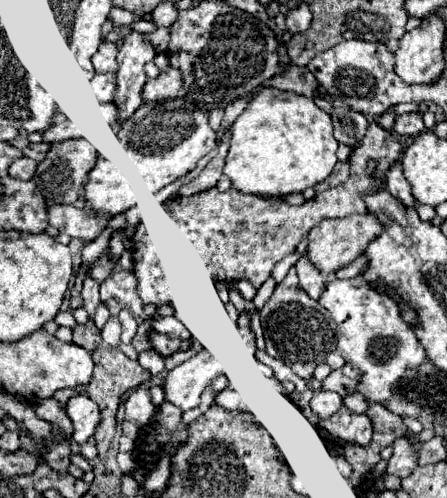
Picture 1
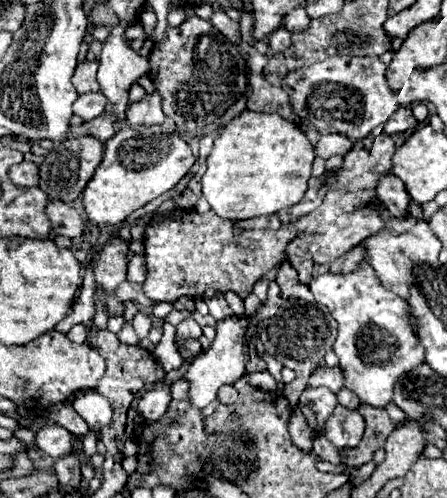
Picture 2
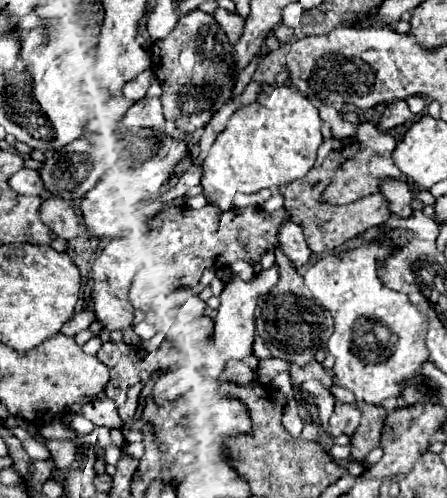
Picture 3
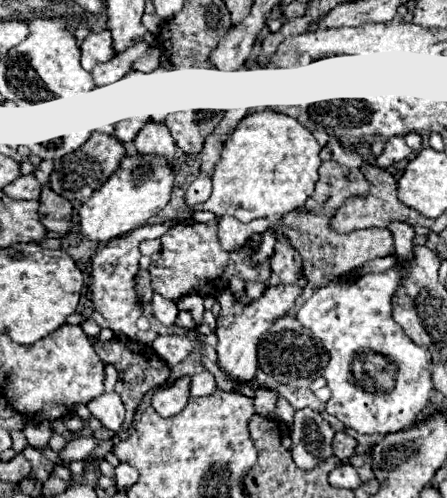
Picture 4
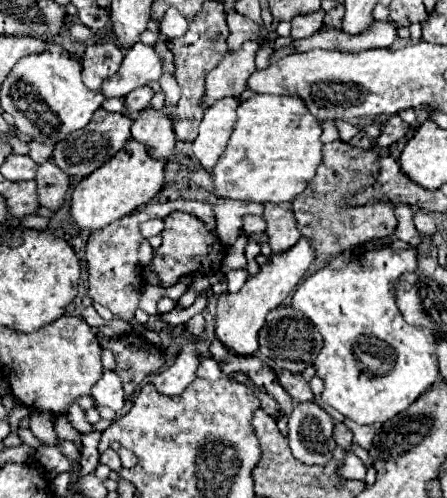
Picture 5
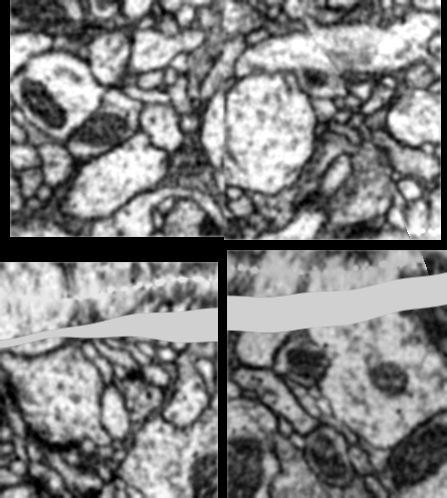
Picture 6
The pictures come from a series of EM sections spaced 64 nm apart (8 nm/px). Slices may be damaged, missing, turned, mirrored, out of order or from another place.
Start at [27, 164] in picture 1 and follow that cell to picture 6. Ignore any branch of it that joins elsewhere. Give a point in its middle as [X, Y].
[22, 156]

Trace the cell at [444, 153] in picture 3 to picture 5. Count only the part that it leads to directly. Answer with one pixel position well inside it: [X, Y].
[433, 156]

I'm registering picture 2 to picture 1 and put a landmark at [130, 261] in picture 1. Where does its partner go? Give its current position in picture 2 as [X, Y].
[140, 262]

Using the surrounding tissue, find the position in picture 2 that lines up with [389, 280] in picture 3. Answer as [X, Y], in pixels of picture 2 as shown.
[392, 286]

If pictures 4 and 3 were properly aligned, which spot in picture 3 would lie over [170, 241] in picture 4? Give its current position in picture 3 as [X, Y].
[162, 231]

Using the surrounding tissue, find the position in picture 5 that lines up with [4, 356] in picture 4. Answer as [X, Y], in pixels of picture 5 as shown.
[3, 346]

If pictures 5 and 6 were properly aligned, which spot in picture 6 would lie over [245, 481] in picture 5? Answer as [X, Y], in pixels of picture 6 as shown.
[258, 494]

